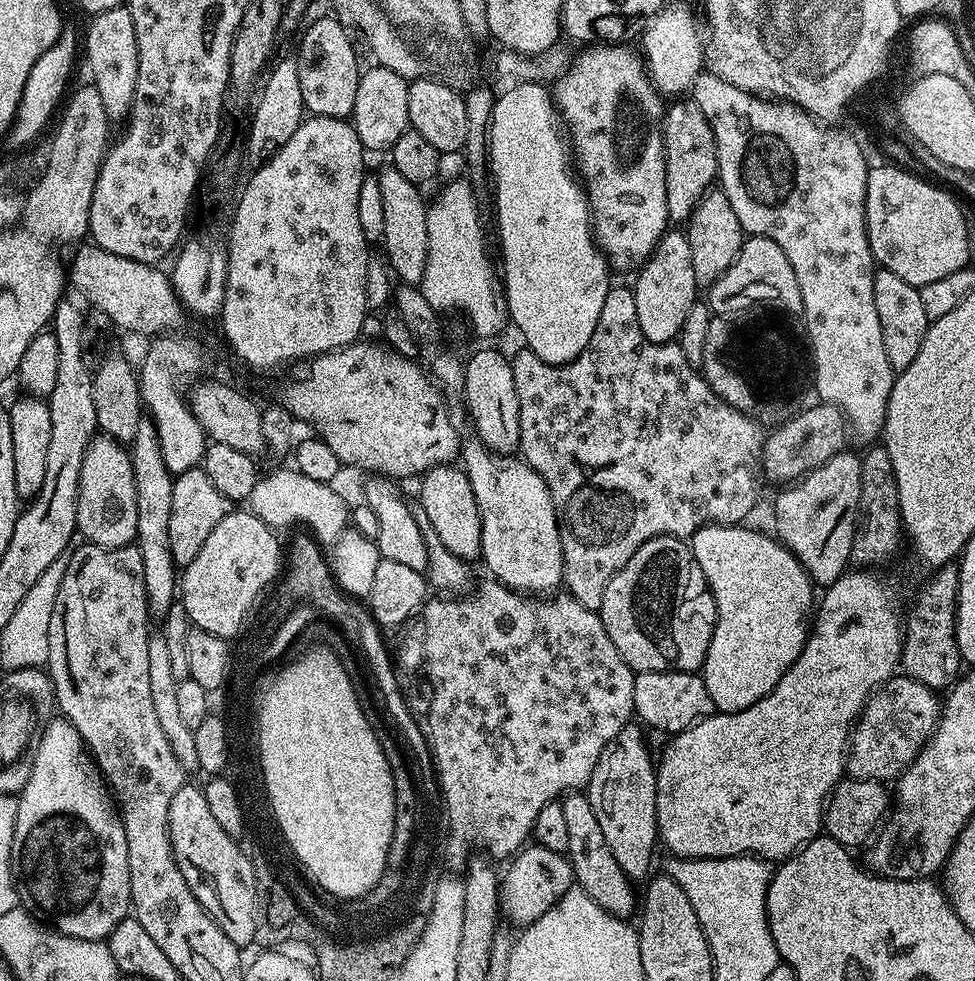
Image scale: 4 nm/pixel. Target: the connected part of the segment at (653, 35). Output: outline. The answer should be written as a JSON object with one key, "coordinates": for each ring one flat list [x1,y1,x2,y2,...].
{"coordinates":[[665,3,664,7,643,25,643,28,642,59,649,80,661,93,687,93,692,87,693,80,705,67,704,44,700,41,700,28,696,25,691,10,684,4]]}

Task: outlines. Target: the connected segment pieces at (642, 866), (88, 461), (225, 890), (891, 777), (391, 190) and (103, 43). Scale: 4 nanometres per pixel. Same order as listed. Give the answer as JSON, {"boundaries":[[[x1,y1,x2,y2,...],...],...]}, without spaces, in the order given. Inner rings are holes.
{"boundaries":[[[630,722,606,744,586,789,603,841,610,847,610,854,618,866,633,882,643,881,649,875,650,860,659,837,655,763,653,757,650,758,641,731,639,725]],[[105,434,97,435,87,446,82,460,82,471,79,474,78,505,75,514,77,535,92,545,102,546,104,549,118,549,135,541,137,522,137,492,134,486,131,455,117,440]],[[186,782,176,791,174,798,170,798,170,814,168,815,168,833,172,843,172,853,182,870,182,878,186,878,186,886,198,898,198,902,208,911,208,917,214,921,234,942,236,947,244,950,246,946,255,941,255,904,256,888,254,886,254,866,239,844,236,844,235,838,226,834,222,826,218,826,214,813,206,803,206,794,203,787,192,785,192,782]],[[897,674,881,684,864,703,850,733,847,775,853,780,895,781,924,749,924,743,940,722,941,707,941,697,933,689,906,675]],[[385,166,381,172,377,171,375,178,382,193,382,207,386,222,382,245,384,244,384,252,388,255,387,267,391,269,400,284,419,285,428,253,428,235,426,234,428,204,420,193,423,191,414,182,410,182,410,178,398,174,398,170,391,166]],[[127,6,110,8,95,13,91,17,88,29,82,32,82,56,88,59,90,83,98,90,102,97,102,106,106,106,109,121,123,121,128,115,132,99,134,98,134,82,138,82,138,38,134,38,134,18,130,18]]]}

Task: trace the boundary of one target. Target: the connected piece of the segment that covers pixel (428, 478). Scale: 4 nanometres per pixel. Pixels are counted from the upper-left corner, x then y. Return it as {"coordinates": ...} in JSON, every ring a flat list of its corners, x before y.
{"coordinates":[[455,463,439,464,423,473,418,500,429,514,430,523,439,541,458,558,472,562,479,557,482,538,478,502,474,502,474,490,463,467]]}

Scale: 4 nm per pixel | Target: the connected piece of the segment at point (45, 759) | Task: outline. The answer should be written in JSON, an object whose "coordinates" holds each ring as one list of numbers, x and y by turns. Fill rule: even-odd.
{"coordinates":[[54,718,44,727,42,742,38,742,38,754,34,754,30,778,18,793,18,799,12,873,16,875,21,893,29,900,27,903,64,936,107,941,108,935,118,922,129,915,132,907,126,830,113,793,100,775,92,753,85,748,78,730,74,730,68,720]]}

